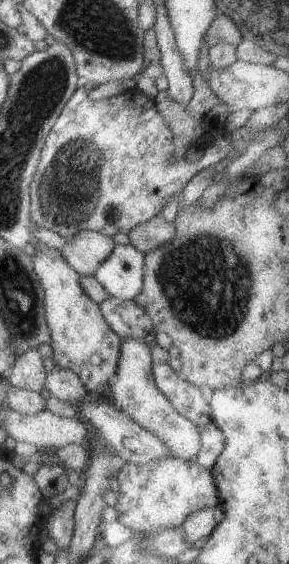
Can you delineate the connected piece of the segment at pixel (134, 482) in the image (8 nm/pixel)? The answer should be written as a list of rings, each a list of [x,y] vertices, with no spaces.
[[[164,457],[142,465],[125,462],[118,471],[117,479],[120,483],[115,509],[118,511],[118,521],[132,527],[138,535],[146,535],[156,529],[180,527],[188,515],[206,507],[214,508],[220,502],[211,470],[184,459]]]

